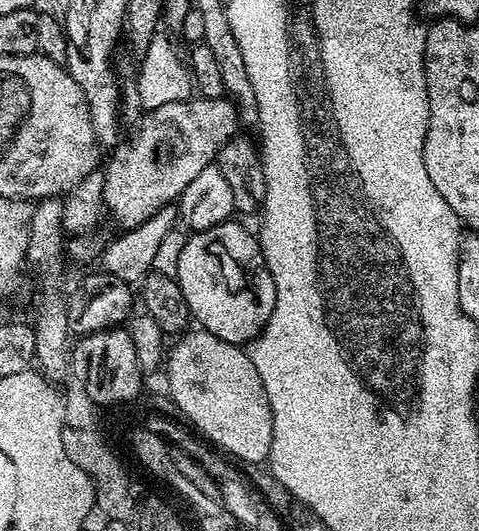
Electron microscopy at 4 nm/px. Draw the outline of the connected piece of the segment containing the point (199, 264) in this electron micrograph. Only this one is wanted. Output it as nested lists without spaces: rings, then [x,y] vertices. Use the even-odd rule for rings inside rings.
[[[236,220],[218,224],[209,230],[195,231],[185,241],[177,256],[176,283],[182,288],[182,294],[188,305],[189,315],[196,318],[203,329],[229,341],[230,344],[243,347],[250,344],[266,328],[270,320],[270,312],[274,312],[276,289],[274,280],[264,263],[257,235],[252,234],[244,226],[239,226]]]

